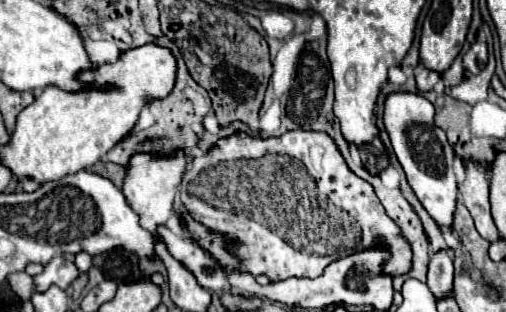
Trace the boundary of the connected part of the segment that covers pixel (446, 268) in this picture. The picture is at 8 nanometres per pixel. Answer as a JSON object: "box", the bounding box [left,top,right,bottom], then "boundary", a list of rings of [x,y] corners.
{"box":[428,248,454,294],"boundary":[[[442,248],[436,252],[430,252],[428,262],[428,286],[436,294],[450,294],[452,292],[452,278],[454,278],[454,266],[450,258],[450,248]]]}

